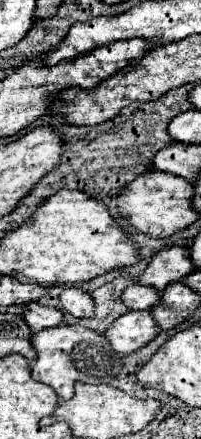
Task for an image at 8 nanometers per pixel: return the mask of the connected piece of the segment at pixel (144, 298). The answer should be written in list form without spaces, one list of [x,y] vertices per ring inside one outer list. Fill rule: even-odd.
[[[131,284],[123,290],[121,300],[129,310],[147,310],[159,302],[159,294],[153,286],[145,284]]]

